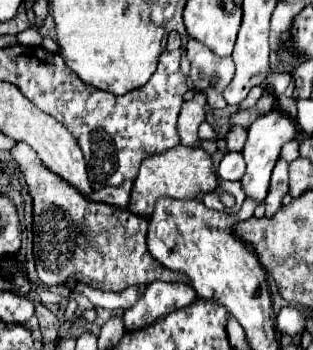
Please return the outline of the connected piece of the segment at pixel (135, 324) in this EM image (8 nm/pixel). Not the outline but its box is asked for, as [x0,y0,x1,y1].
[123,282,195,330]

